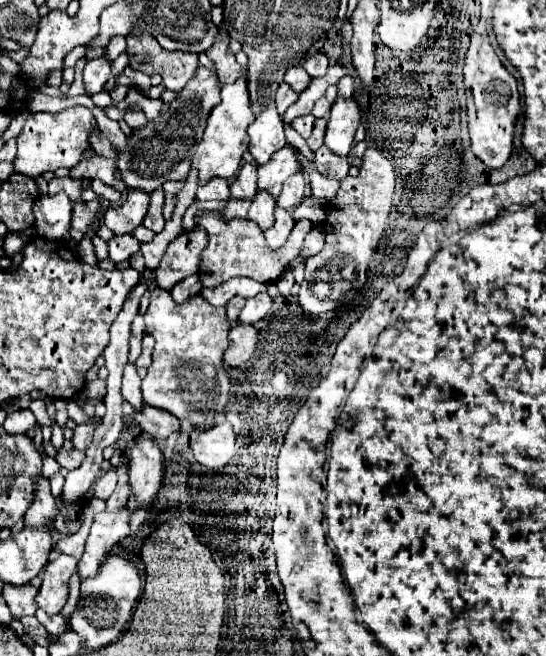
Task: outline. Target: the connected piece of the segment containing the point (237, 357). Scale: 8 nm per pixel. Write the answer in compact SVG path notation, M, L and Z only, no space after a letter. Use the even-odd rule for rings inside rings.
M236 322L230 328L230 336L228 336L230 348L224 352L224 362L232 368L238 368L244 362L248 362L250 356L254 354L254 350L256 350L258 336L260 336L260 330L254 328L252 324Z

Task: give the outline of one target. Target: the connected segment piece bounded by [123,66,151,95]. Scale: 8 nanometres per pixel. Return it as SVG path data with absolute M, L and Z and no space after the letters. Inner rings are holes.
M127 66L123 73L133 79L136 84L136 89L140 92L140 94L144 95L144 92L151 87L150 77L144 73L136 71L130 66Z

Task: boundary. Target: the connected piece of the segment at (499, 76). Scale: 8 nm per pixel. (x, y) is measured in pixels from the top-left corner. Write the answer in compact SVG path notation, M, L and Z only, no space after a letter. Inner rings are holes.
M472 36L472 44L464 64L464 86L470 92L468 100L468 128L472 140L472 152L490 168L500 168L512 154L514 130L520 114L520 94L514 76L498 62L490 40L478 40Z

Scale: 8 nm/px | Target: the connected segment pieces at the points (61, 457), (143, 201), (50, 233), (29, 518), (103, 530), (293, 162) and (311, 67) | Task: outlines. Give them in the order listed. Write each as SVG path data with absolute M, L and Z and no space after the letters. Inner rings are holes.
M60 448L56 460L58 460L58 464L62 468L74 470L74 468L80 466L80 450L64 450L64 448Z
M130 190L128 200L118 206L118 208L110 208L104 214L104 224L116 234L130 234L134 232L136 226L142 224L146 212L148 212L148 204L150 204L150 194L144 190Z
M66 194L40 196L34 202L34 228L42 238L60 240L70 230L72 202Z
M44 476L36 478L36 498L32 502L32 506L26 512L24 524L26 526L50 526L54 522L58 514L58 506L54 496L50 494L50 482Z
M128 510L120 514L108 514L102 512L94 518L92 530L86 542L86 550L78 562L78 578L80 582L84 578L94 578L104 562L104 558L110 556L110 552L126 538L130 536L130 514Z
M290 144L280 148L280 152L276 152L268 164L258 168L258 188L268 190L274 198L278 198L284 180L296 172L302 172L302 164L298 162L296 154L296 148Z
M314 54L314 56L310 56L304 62L304 70L310 76L324 76L326 74L326 68L328 68L328 58L324 54Z

